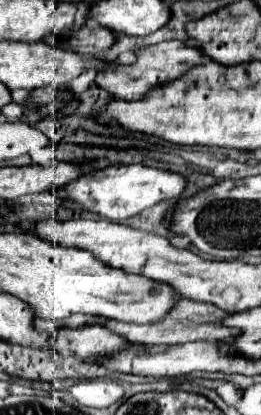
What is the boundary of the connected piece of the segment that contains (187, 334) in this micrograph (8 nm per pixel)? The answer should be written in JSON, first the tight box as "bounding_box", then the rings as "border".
{"bounding_box":[34,299,236,345],"border":[[[182,299],[176,303],[176,307],[172,307],[172,311],[160,321],[160,323],[154,323],[154,325],[130,325],[130,323],[120,323],[120,321],[112,321],[108,317],[100,317],[100,315],[72,315],[68,319],[62,319],[62,321],[50,321],[50,319],[38,319],[34,321],[34,329],[40,331],[40,333],[54,333],[58,329],[64,329],[64,327],[70,327],[70,329],[76,329],[76,327],[84,327],[84,325],[104,325],[108,327],[110,331],[118,333],[120,337],[124,337],[126,341],[138,341],[138,343],[146,343],[146,345],[180,345],[180,343],[188,343],[188,341],[216,341],[216,339],[224,339],[224,337],[234,337],[236,335],[236,329],[230,329],[230,327],[224,327],[220,325],[220,321],[226,317],[228,313],[210,305],[210,303],[198,303],[198,301],[190,301],[190,299]]]}

